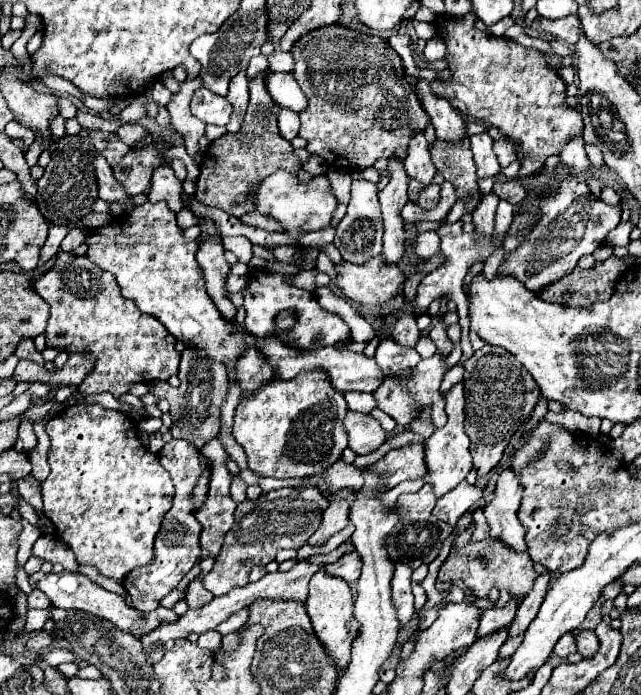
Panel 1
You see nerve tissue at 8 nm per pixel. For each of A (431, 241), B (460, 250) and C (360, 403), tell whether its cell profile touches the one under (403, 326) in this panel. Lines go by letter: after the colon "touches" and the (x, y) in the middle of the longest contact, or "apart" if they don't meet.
A: apart
B: touches (411, 308)
C: apart

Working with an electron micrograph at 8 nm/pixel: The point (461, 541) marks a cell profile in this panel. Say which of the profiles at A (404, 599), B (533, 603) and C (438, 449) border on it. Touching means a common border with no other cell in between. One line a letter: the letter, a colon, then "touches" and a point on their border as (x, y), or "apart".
A: apart
B: touches (531, 587)
C: apart

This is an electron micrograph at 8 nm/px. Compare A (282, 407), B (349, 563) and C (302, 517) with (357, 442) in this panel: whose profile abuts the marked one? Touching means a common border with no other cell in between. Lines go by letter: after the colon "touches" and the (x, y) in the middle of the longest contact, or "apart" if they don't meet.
A: touches (345, 428)
B: apart
C: apart

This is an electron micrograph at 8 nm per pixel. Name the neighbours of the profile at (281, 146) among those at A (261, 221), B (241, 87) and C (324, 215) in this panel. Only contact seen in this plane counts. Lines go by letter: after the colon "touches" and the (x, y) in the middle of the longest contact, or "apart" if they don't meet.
A: touches (247, 213)
B: touches (245, 111)
C: touches (267, 177)

